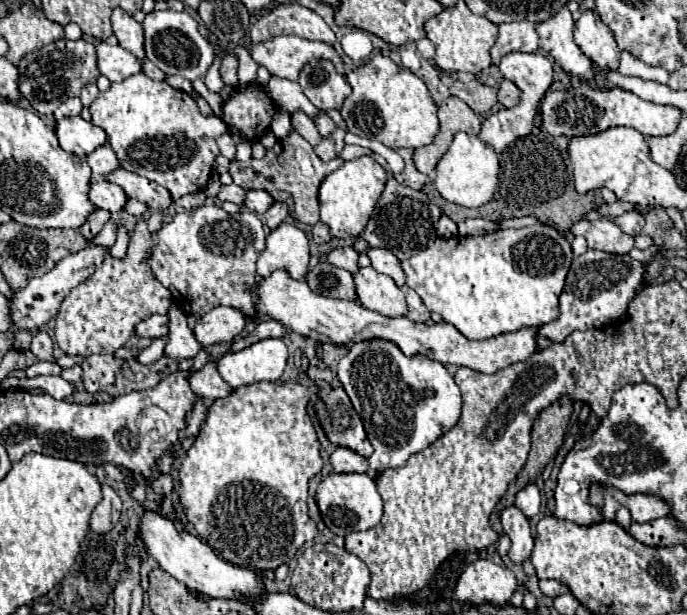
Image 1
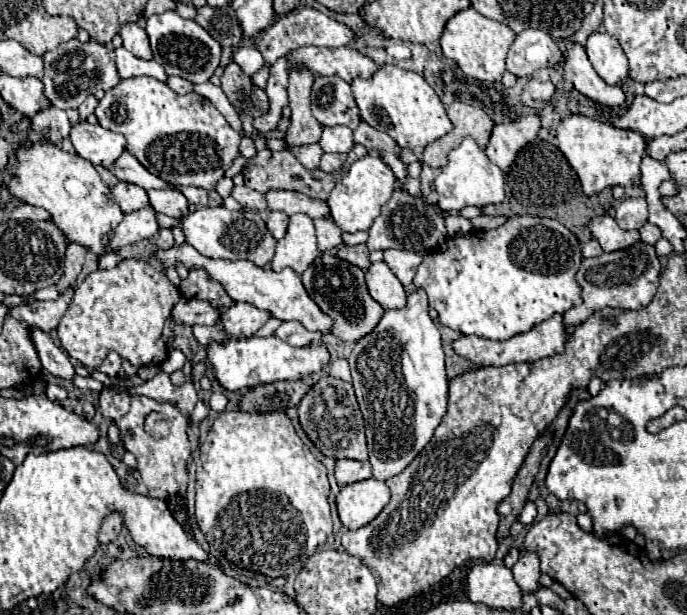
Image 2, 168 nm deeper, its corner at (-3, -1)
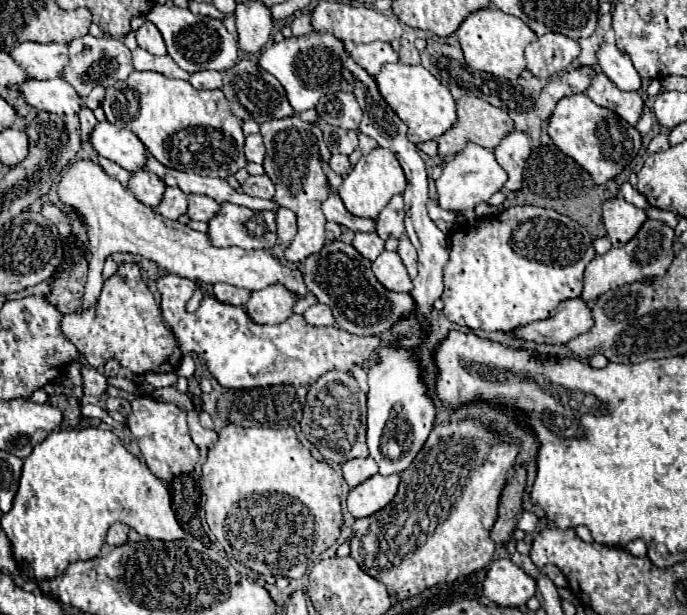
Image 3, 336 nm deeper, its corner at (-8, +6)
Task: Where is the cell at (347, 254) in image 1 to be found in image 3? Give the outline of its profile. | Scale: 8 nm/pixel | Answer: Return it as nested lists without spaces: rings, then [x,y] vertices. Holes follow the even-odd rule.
[[[375,231],[371,233],[355,233],[355,239],[353,239],[353,247],[369,261],[375,261],[381,253],[383,253],[383,247],[385,241],[379,239],[379,235]]]

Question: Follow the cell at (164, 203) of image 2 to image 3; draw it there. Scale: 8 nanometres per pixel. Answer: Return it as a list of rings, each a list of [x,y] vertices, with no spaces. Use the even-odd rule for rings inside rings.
[[[189,193],[187,203],[189,203],[189,207],[187,207],[185,215],[193,221],[209,221],[219,211],[219,203],[209,197],[203,197],[203,195]]]

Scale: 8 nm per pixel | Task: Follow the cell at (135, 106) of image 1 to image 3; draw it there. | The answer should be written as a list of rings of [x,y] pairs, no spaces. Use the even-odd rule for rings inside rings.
[[[133,71],[125,81],[107,87],[101,107],[109,123],[133,131],[145,149],[165,167],[225,179],[229,169],[235,175],[237,169],[247,165],[243,155],[243,121],[227,109],[221,89],[199,91],[187,81],[169,79],[155,71]]]

